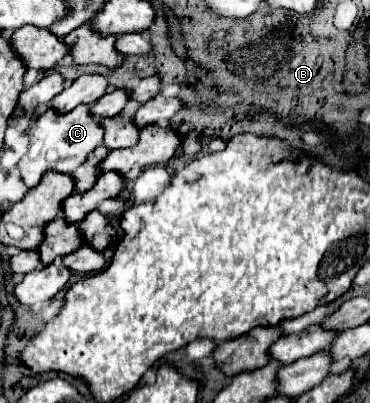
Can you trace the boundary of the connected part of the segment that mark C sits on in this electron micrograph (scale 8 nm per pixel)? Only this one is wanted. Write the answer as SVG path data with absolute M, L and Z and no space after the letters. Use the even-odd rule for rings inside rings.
M79 105L71 113L57 115L55 111L43 113L35 127L31 129L31 141L27 147L27 153L17 163L17 169L21 173L21 179L27 187L33 187L39 183L43 173L57 171L57 173L71 173L77 169L85 157L99 147L103 141L103 127L89 115L89 105ZM57 149L63 149L63 153L57 153Z

